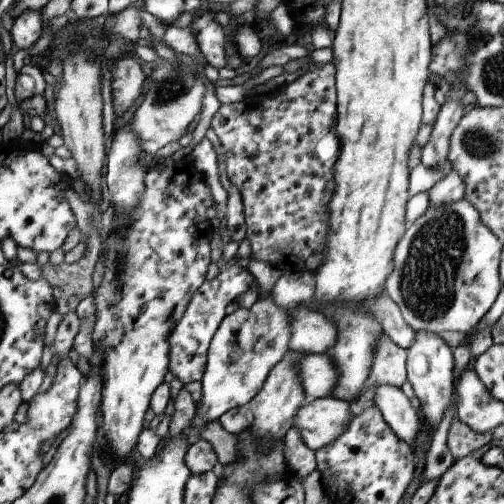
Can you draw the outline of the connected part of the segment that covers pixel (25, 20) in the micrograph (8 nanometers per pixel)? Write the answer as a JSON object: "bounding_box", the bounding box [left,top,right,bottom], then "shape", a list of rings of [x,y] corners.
{"bounding_box":[9,9,42,50],"shape":[[[33,9],[20,12],[9,30],[10,40],[15,49],[29,50],[42,34],[42,14]]]}

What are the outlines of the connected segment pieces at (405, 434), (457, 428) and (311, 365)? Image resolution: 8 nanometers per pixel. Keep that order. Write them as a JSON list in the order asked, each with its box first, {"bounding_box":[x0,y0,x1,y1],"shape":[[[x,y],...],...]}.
[{"bounding_box":[372,385,421,443],"shape":[[[375,385],[372,402],[379,409],[383,420],[397,435],[399,440],[407,443],[413,440],[417,429],[421,427],[421,416],[415,412],[409,399],[400,387]]]},{"bounding_box":[445,415,491,459],"shape":[[[454,415],[447,429],[445,443],[451,456],[458,459],[487,444],[491,439],[491,431],[475,432]]]},{"bounding_box":[297,354,337,400],"shape":[[[307,354],[297,366],[307,400],[329,397],[332,394],[337,372],[327,354]]]}]

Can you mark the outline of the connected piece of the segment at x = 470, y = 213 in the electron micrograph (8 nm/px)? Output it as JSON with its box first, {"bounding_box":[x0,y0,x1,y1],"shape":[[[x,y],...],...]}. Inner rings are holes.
{"bounding_box":[383,198,503,335],"shape":[[[465,198],[451,204],[431,206],[409,224],[392,256],[392,269],[384,280],[383,292],[393,300],[402,319],[415,333],[424,331],[437,334],[451,331],[464,335],[472,330],[479,319],[489,310],[502,288],[497,266],[503,245],[479,220],[478,212]]]}

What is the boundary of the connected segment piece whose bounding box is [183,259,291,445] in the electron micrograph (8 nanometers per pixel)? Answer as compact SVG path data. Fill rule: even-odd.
M251 259L246 268L260 287L256 301L246 309L237 309L224 315L211 337L206 350L204 371L200 378L201 400L196 406L194 417L183 434L187 444L199 438L204 426L217 421L230 408L247 404L262 387L273 364L283 356L289 342L289 314L287 310L275 306L270 295L271 287L281 275L280 269L264 262Z

